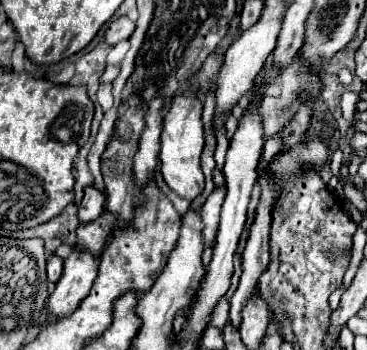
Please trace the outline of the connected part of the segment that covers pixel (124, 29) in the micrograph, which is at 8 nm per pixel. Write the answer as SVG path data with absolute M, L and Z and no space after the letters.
M120 16L120 18L116 18L116 20L110 22L104 38L106 38L106 42L108 42L110 46L114 46L114 44L118 44L118 42L122 42L122 40L128 40L128 38L132 36L134 28L136 28L136 26L134 26L134 22L132 22L128 16Z

